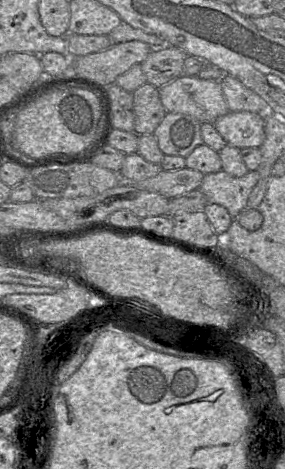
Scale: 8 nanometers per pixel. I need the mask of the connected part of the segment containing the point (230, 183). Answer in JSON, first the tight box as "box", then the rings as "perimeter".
{"box":[199,170,259,219],"perimeter":[[[221,170],[204,175],[199,190],[205,195],[208,204],[224,207],[234,219],[247,208],[249,195],[259,179],[257,171],[233,177]]]}

